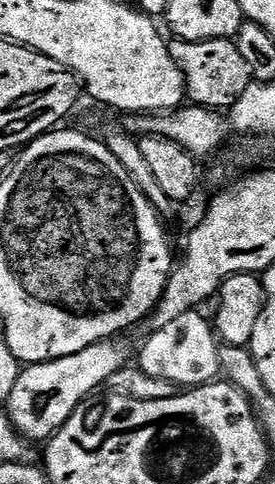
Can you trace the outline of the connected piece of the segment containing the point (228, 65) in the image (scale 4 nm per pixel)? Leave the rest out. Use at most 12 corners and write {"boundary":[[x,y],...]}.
{"boundary":[[175,38],[187,98],[222,111],[253,85],[230,38]]}

